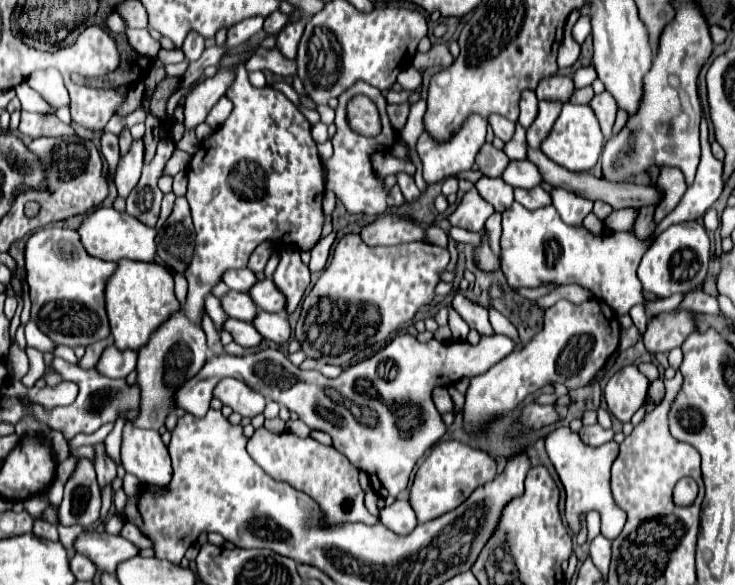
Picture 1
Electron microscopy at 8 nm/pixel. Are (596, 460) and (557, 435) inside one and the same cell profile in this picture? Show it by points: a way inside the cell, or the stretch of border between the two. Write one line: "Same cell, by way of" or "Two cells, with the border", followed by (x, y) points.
Same cell, by way of (576, 455)

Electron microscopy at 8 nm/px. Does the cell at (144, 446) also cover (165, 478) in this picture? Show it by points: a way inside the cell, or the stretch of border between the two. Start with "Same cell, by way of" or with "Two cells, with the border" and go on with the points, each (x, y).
Same cell, by way of (160, 463)

